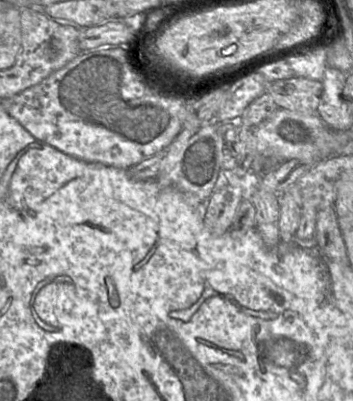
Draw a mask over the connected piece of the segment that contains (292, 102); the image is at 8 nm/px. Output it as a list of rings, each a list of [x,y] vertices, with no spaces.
[[[294,76],[274,81],[268,85],[266,92],[271,95],[278,108],[317,114],[323,85],[317,80]]]

